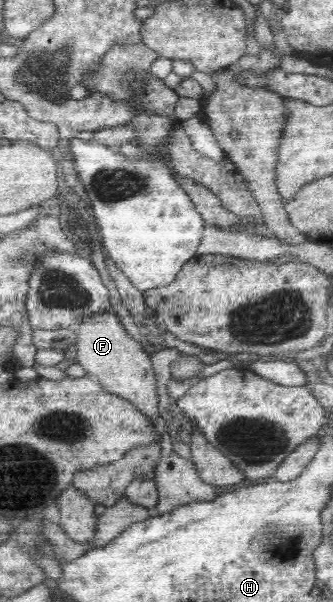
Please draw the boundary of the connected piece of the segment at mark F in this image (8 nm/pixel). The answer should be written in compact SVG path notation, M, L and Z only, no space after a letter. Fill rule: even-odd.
M113 311L85 318L81 323L75 323L73 327L77 333L74 348L78 364L83 367L86 375L96 377L99 385L107 393L130 401L154 423L155 427L159 425L159 392L155 384L155 372L151 355L145 352L142 342L127 334Z

